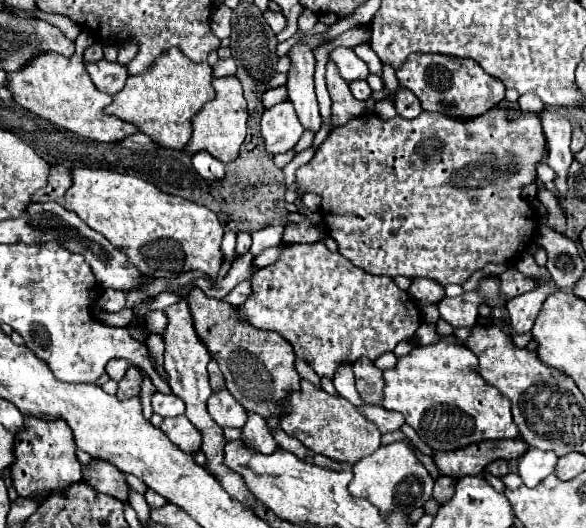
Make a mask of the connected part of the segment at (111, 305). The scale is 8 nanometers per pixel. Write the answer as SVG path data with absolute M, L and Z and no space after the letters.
M105 290L101 294L101 298L97 300L97 306L107 310L107 312L119 312L121 308L125 308L125 292L121 292L121 290Z

